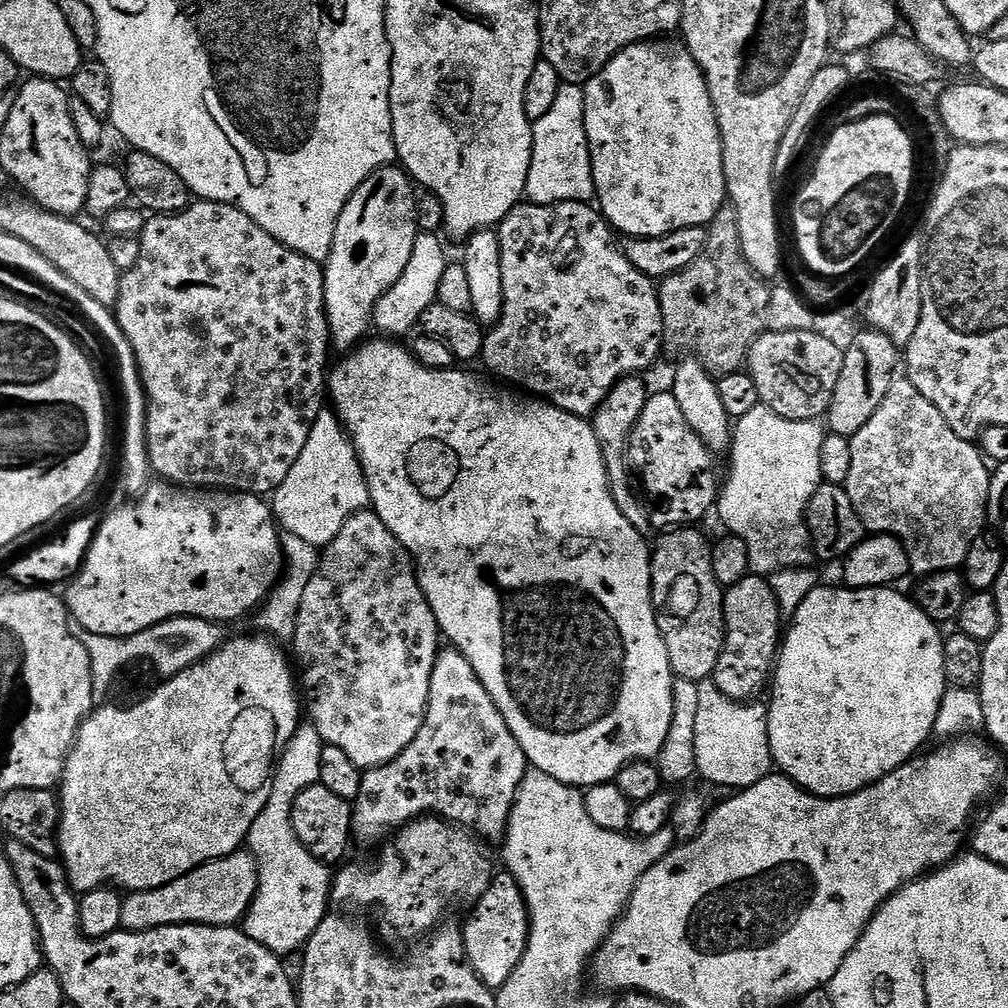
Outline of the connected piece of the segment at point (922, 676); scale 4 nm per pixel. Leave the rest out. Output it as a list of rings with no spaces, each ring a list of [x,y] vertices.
[[[819,586],[815,588],[802,602],[796,616],[787,625],[786,635],[780,645],[780,655],[774,669],[774,679],[770,684],[772,701],[767,701],[766,704],[770,750],[775,767],[805,792],[829,798],[854,794],[858,790],[868,787],[869,784],[886,778],[886,774],[898,770],[903,764],[913,759],[923,749],[920,747],[927,742],[928,736],[931,737],[934,733],[939,704],[942,702],[946,689],[944,679],[945,637],[940,636],[941,629],[936,621],[926,615],[915,599],[907,600],[902,593],[895,592],[897,589],[892,586],[866,589],[839,587]]]

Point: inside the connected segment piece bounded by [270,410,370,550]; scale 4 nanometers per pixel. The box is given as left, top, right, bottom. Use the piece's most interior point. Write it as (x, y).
(326, 487)

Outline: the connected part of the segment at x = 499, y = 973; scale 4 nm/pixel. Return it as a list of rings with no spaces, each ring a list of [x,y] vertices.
[[[507,874],[493,875],[486,894],[471,905],[469,912],[468,921],[462,924],[468,964],[487,988],[501,988],[518,970],[528,945],[528,907],[516,879]]]

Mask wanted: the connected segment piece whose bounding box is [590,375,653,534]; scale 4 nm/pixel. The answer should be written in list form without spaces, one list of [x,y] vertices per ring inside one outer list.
[[[634,375],[618,381],[602,402],[602,406],[598,406],[596,413],[590,417],[590,423],[598,438],[602,458],[606,462],[610,494],[614,498],[614,502],[618,502],[618,510],[622,510],[622,518],[626,518],[626,522],[630,522],[630,526],[634,526],[639,532],[648,534],[653,531],[652,517],[645,501],[641,499],[634,487],[634,477],[628,467],[628,443],[636,423],[642,418],[642,412],[646,410],[646,402],[650,395],[650,388],[647,388],[640,380],[643,379],[639,375]]]

